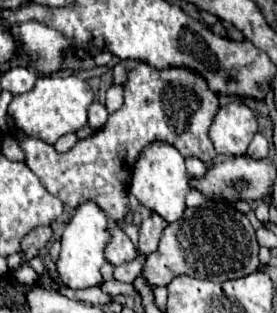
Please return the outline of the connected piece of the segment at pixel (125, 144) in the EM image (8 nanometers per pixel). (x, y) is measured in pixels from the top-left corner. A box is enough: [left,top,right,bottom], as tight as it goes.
[20,62,218,222]

